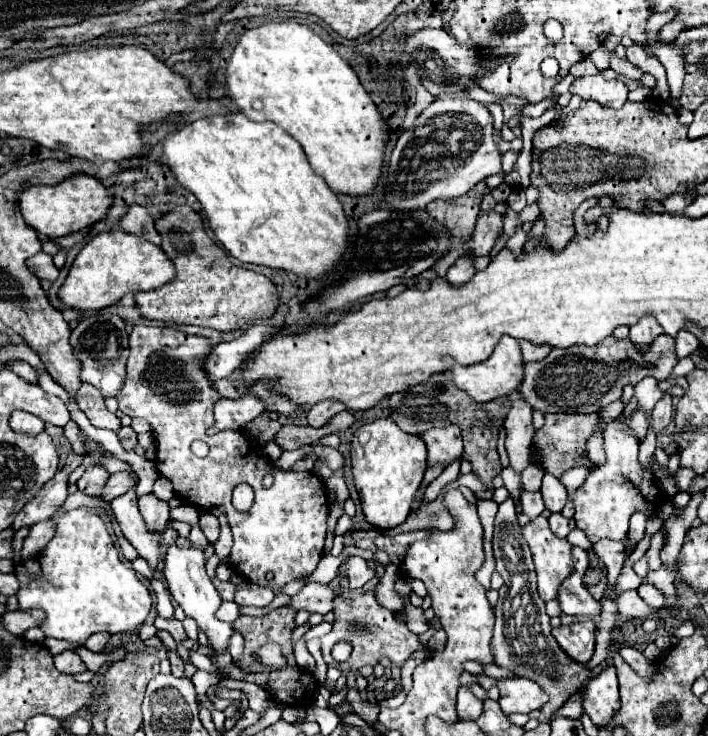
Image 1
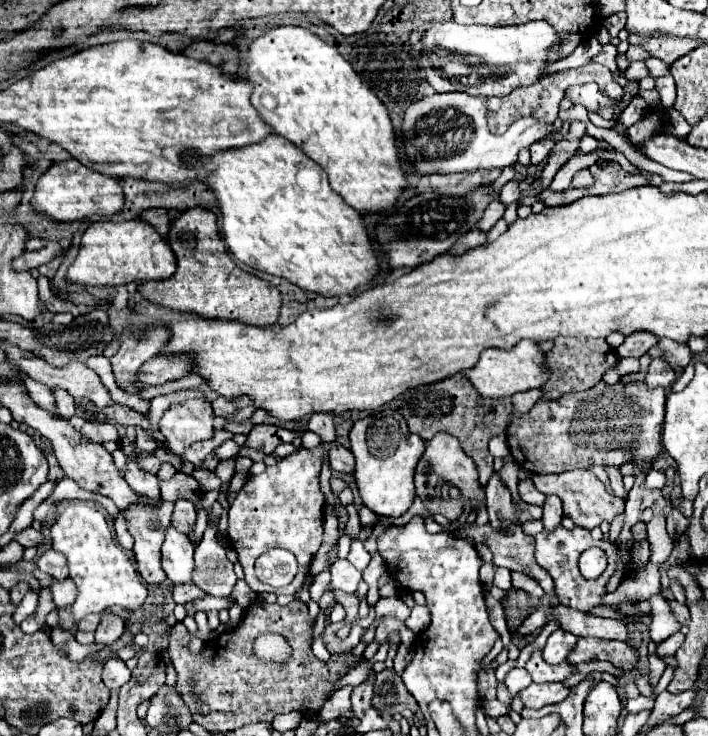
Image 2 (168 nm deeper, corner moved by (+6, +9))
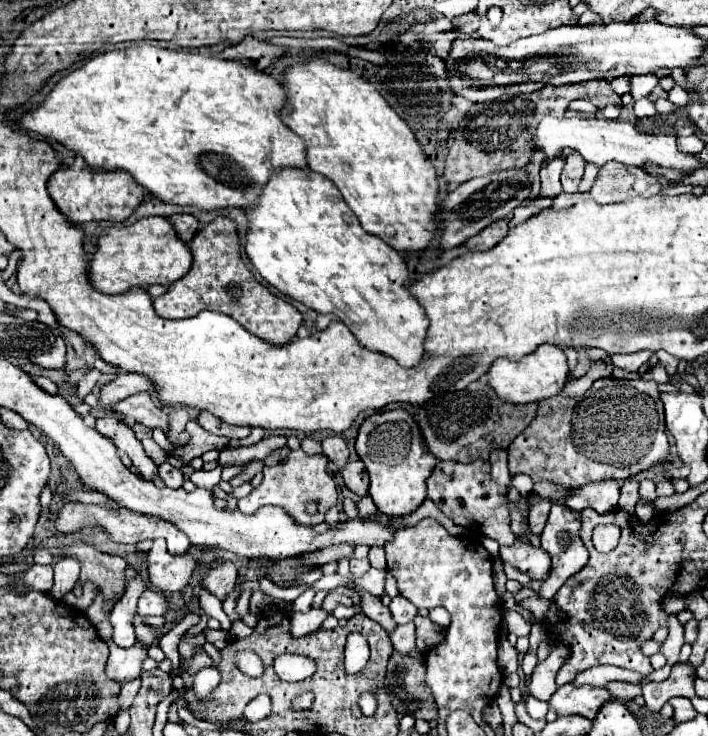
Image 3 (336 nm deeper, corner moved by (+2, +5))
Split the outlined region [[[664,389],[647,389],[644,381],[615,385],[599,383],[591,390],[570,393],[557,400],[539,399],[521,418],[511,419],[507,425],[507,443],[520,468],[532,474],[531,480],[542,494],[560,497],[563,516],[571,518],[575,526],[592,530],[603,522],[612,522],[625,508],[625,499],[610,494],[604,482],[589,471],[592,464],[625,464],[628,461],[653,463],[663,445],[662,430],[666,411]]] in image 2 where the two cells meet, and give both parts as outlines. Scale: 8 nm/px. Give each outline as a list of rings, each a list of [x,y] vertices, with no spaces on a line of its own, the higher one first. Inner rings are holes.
[[[644,381],[615,385],[599,383],[591,390],[570,393],[557,400],[539,399],[521,418],[507,425],[507,443],[520,468],[535,474],[560,474],[574,469],[588,469],[592,464],[625,464],[628,461],[653,463],[663,445],[662,430],[666,411],[664,389],[647,389]]]
[[[574,469],[560,474],[535,474],[531,476],[531,480],[542,494],[560,497],[563,503],[563,516],[568,516],[575,526],[585,530],[600,527],[603,522],[610,524],[625,508],[625,499],[610,494],[604,482],[589,469]]]

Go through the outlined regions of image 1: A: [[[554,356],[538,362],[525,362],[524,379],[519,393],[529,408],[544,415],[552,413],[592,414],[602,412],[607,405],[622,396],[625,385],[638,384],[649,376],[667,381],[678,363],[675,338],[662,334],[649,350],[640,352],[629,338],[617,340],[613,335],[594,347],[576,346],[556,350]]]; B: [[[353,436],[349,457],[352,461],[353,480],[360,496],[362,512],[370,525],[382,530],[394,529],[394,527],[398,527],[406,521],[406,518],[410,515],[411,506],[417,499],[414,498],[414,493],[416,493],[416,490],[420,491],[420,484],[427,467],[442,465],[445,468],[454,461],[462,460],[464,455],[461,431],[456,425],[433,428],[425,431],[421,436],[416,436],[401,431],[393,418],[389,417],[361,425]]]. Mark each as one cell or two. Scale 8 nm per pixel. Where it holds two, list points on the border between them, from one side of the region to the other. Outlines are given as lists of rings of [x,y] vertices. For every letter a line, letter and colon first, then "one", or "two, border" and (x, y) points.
A: one
B: two, border (421, 436), (426, 447), (427, 466)

